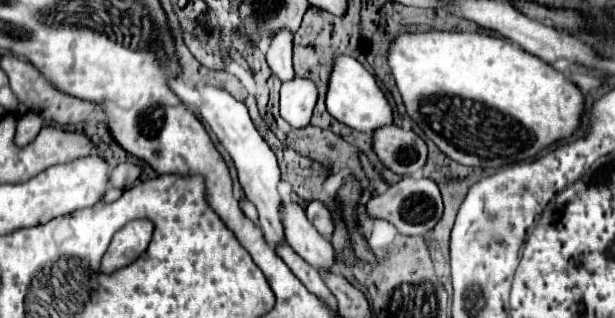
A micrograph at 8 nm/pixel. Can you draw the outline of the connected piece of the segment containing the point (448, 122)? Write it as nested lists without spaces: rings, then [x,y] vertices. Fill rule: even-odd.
[[[400,32],[388,50],[388,66],[390,72],[394,76],[394,82],[398,86],[398,92],[402,94],[402,102],[406,106],[408,116],[420,126],[420,130],[452,160],[464,164],[464,166],[482,166],[482,168],[502,168],[514,162],[524,162],[524,160],[532,160],[540,150],[544,150],[546,146],[550,146],[552,142],[570,136],[580,122],[580,114],[582,114],[582,104],[584,104],[584,96],[582,92],[560,72],[556,72],[550,64],[538,60],[536,56],[530,56],[526,50],[522,50],[520,46],[516,46],[514,42],[500,38],[500,36],[492,36],[492,34],[482,34],[482,32]]]

